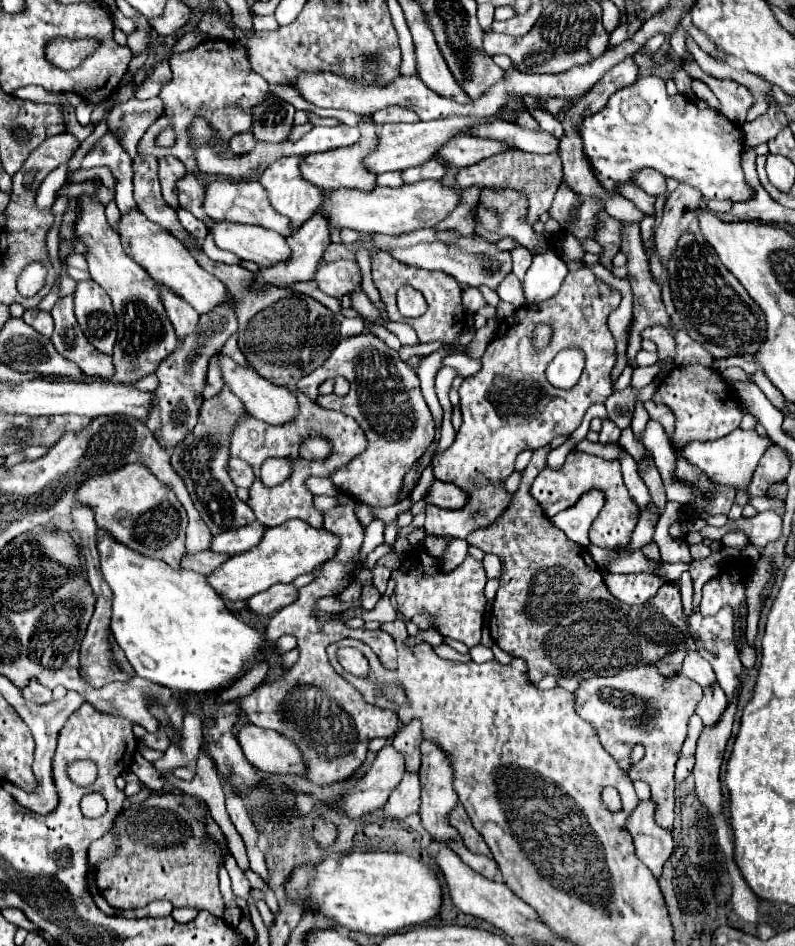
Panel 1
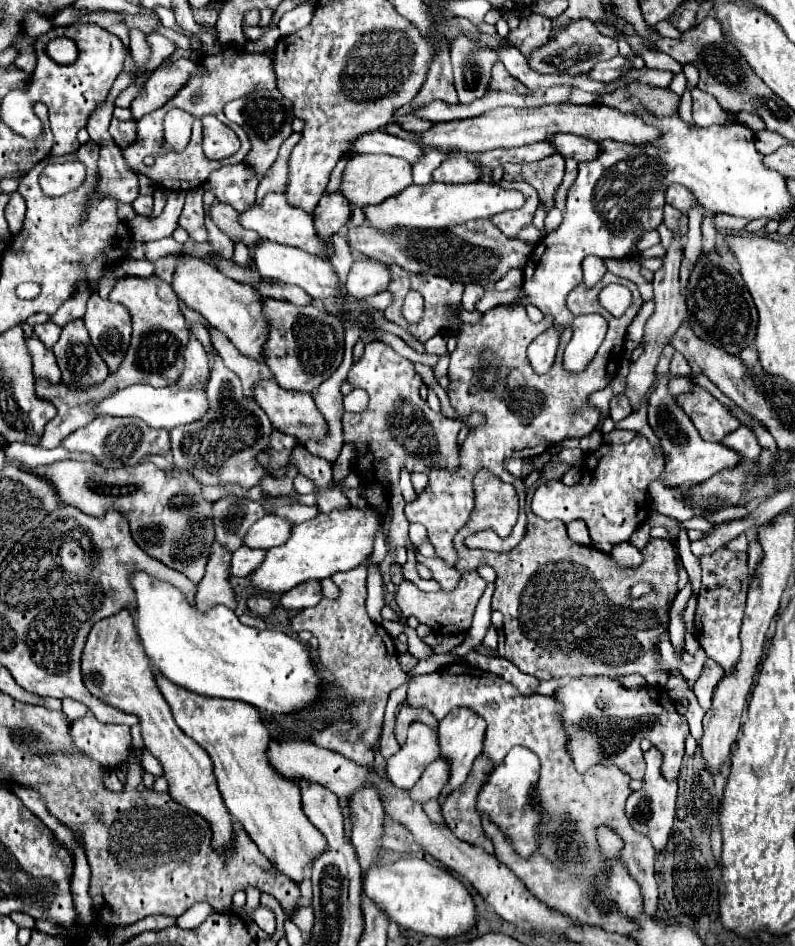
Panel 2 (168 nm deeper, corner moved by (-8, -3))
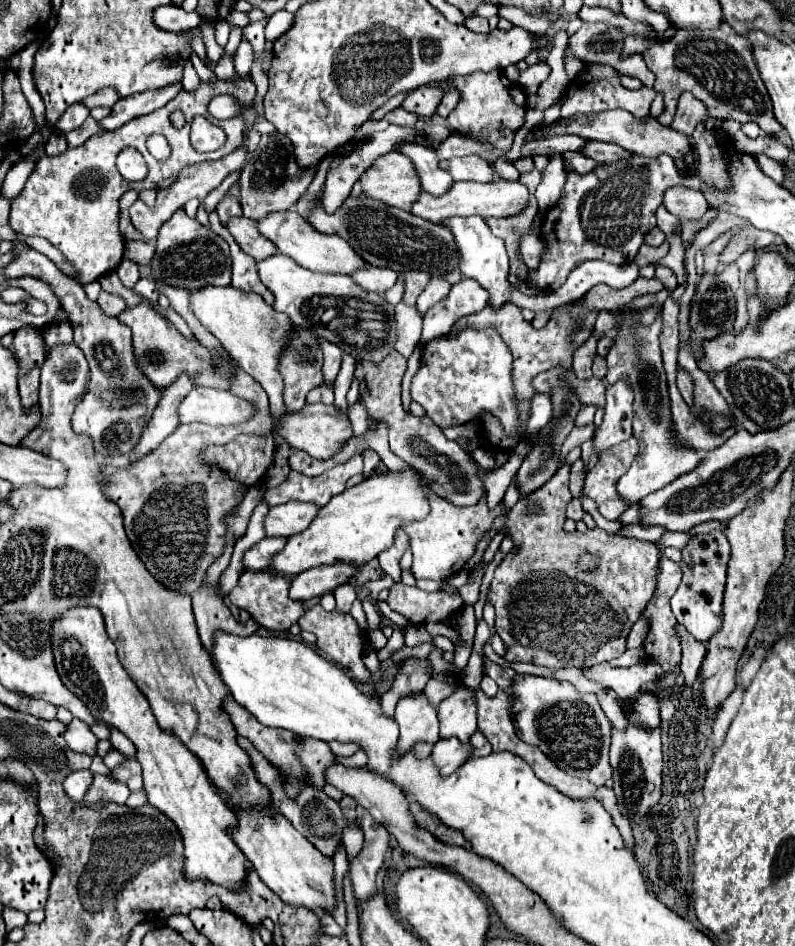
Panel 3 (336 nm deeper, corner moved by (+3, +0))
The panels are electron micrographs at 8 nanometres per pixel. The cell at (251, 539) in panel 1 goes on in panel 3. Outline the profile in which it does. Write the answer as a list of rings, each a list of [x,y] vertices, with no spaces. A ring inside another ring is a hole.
[[[286,502],[280,506],[272,506],[268,516],[264,518],[266,536],[286,538],[288,534],[298,534],[300,530],[308,528],[316,512],[318,506],[312,506],[308,502]]]

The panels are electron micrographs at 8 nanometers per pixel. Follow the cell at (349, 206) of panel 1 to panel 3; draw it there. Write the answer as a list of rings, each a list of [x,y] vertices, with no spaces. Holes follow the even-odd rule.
[[[498,180],[498,182],[454,182],[442,196],[434,196],[426,190],[420,192],[418,200],[412,204],[410,212],[414,216],[420,216],[428,222],[440,224],[452,216],[482,216],[482,218],[506,218],[512,216],[516,212],[520,212],[524,206],[528,204],[528,188],[522,186],[520,182],[506,182],[506,180]]]

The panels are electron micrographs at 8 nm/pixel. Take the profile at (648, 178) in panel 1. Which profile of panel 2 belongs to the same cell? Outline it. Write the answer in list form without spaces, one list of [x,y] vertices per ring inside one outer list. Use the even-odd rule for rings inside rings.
[[[669,185],[667,189],[667,203],[675,209],[679,209],[681,213],[687,213],[691,207],[695,207],[699,201],[695,201],[695,195],[683,187],[683,185]]]

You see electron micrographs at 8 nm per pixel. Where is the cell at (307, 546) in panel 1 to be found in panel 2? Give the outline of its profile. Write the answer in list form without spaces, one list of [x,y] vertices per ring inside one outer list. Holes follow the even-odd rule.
[[[349,505],[343,509],[333,509],[331,513],[319,513],[311,521],[295,525],[289,541],[269,549],[263,565],[249,577],[261,591],[285,593],[309,579],[325,579],[337,571],[355,569],[373,553],[379,523],[381,513],[371,505],[363,509]]]

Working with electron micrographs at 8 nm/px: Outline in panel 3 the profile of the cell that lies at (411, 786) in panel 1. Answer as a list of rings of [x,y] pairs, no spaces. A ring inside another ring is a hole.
[[[446,738],[434,744],[430,758],[442,776],[450,776],[470,756],[470,750],[470,744],[462,744],[456,738]]]

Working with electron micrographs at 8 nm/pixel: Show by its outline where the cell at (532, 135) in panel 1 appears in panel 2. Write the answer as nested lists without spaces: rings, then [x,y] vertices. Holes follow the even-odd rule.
[[[555,135],[551,139],[551,143],[559,149],[559,153],[563,157],[573,157],[575,161],[593,161],[599,151],[601,145],[587,139],[587,137],[579,137],[579,135]]]

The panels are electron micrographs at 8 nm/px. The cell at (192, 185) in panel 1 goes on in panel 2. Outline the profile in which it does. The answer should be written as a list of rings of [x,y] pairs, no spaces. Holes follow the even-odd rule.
[[[215,203],[215,205],[211,205],[207,211],[209,211],[209,215],[213,217],[215,225],[217,225],[231,241],[241,241],[241,243],[245,243],[247,247],[255,247],[255,245],[261,241],[259,233],[251,233],[251,231],[247,231],[247,229],[243,229],[243,227],[239,225],[239,221],[237,221],[239,213],[237,213],[231,205]]]

